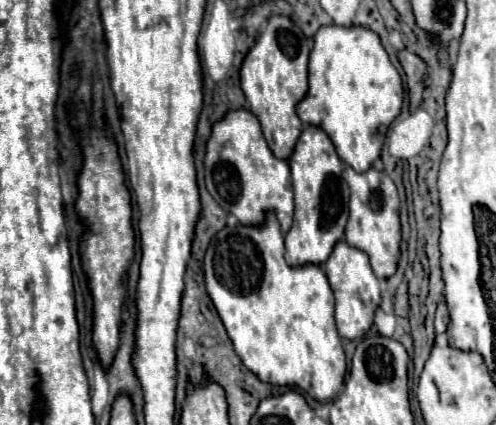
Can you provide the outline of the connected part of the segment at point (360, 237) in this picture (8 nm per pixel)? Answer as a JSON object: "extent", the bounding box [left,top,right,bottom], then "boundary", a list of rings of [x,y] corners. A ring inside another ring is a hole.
{"extent":[344,166,402,278],"boundary":[[[346,166],[344,180],[350,186],[350,218],[344,240],[350,246],[368,254],[372,270],[378,278],[390,278],[398,268],[402,242],[398,190],[386,172],[378,172],[374,168],[366,172],[356,172],[350,166]]]}

